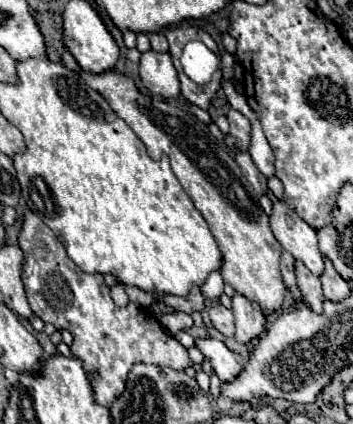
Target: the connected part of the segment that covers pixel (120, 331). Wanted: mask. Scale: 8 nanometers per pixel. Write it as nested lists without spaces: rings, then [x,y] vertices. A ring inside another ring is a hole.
[[[27,213],[23,219],[23,229],[19,233],[19,247],[25,253],[25,261],[37,261],[29,267],[35,267],[35,273],[31,269],[25,271],[23,261],[23,283],[27,287],[27,299],[37,317],[41,317],[45,323],[53,323],[57,329],[67,329],[73,333],[73,357],[83,361],[83,369],[89,375],[89,381],[93,385],[95,403],[109,407],[125,389],[127,375],[135,363],[153,363],[161,367],[171,367],[175,371],[185,371],[193,365],[189,359],[187,349],[171,335],[167,335],[161,327],[161,323],[141,305],[129,303],[129,307],[117,307],[109,295],[109,287],[103,283],[101,275],[89,275],[83,273],[69,257],[61,241],[55,237],[55,233],[35,215]]]

